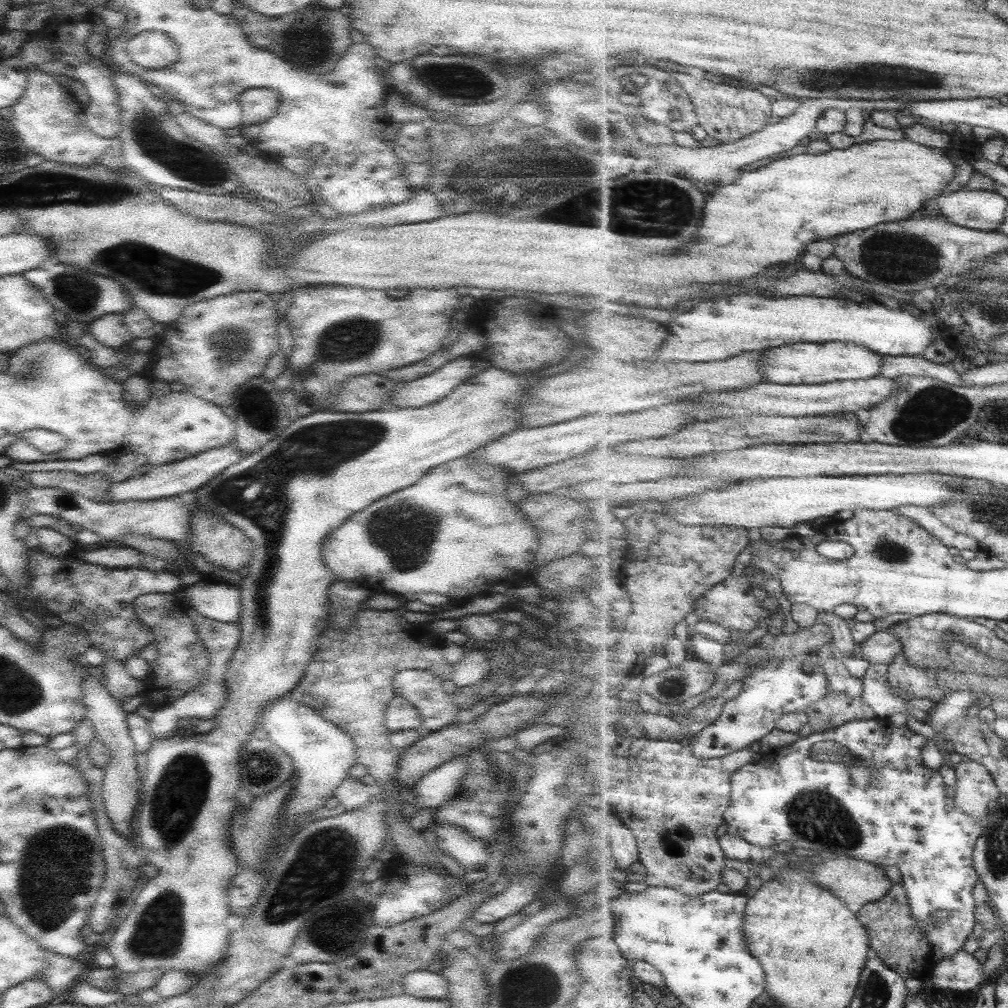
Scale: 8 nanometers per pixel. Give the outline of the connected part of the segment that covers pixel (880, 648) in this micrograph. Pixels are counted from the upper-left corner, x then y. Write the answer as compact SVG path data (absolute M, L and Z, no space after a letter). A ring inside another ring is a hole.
M891 627L886 631L878 631L862 645L864 645L865 659L871 664L891 665L904 648L902 641Z

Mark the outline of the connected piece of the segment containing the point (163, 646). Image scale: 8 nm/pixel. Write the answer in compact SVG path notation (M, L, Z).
M173 593L143 594L135 599L134 606L135 613L149 628L153 644L158 648L158 659L151 662L150 675L144 680L145 689L139 693L140 696L146 695L144 703L150 703L156 710L156 706L169 705L206 680L210 676L211 658L205 643L200 640L197 626Z

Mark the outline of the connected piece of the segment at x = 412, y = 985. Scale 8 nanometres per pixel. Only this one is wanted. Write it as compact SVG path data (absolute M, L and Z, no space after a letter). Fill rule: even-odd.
M427 968L406 973L402 984L406 994L421 999L447 998L449 993L446 977Z

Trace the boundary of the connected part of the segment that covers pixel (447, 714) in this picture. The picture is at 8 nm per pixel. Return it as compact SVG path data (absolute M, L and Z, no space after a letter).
M433 669L402 670L394 678L396 695L414 703L421 712L419 729L422 738L458 722L460 708L454 703L453 695L444 691L443 682Z

